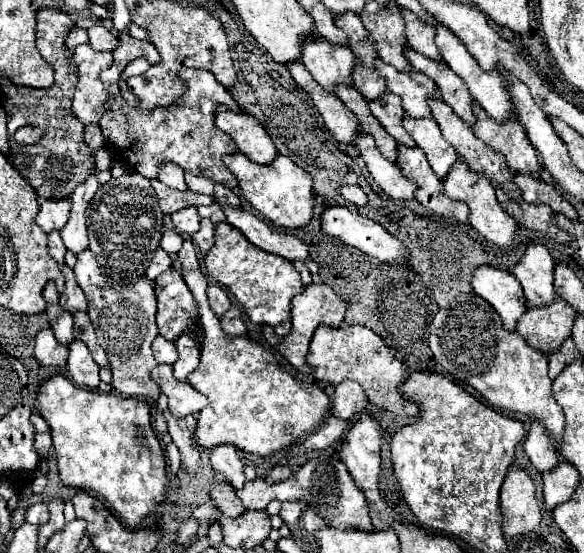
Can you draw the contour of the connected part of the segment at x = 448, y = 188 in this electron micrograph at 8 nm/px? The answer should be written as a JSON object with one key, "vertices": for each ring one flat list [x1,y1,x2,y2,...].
{"vertices":[[457,159,453,163,453,169,449,169,449,175,445,177,443,181,443,191,447,197,453,197,453,199,461,199,467,203,469,207,469,223,493,245,497,247,503,247,507,249,513,239,515,239,515,229,517,229,517,223,513,221,513,217,509,217,501,205,497,203,497,197,495,197,495,189,491,185,491,181,483,175,483,173,475,173,471,171,465,161]]}

